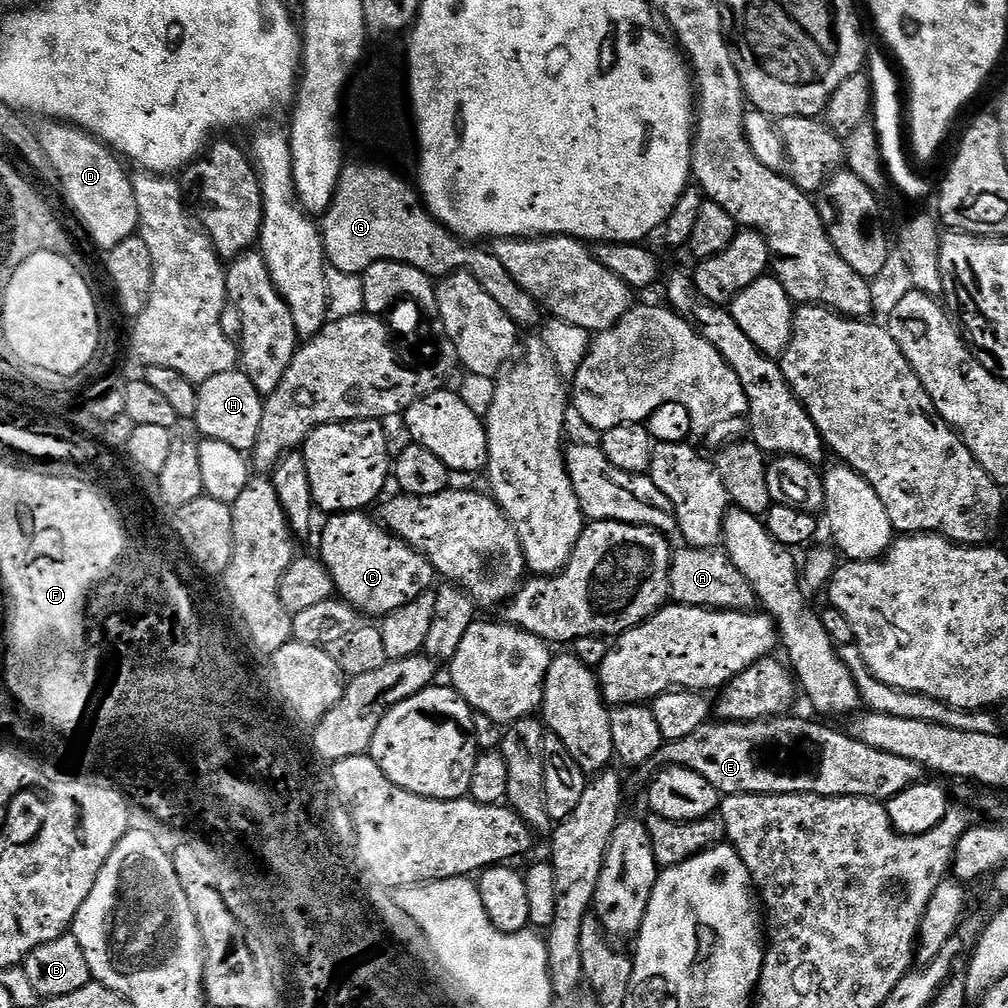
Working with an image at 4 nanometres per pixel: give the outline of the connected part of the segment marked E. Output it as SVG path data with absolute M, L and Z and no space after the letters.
M792 715L773 716L766 720L730 720L703 724L698 726L698 730L694 730L694 734L690 734L686 738L678 738L664 743L658 750L658 754L654 754L654 758L650 758L644 764L639 765L638 772L648 776L647 778L652 778L666 768L685 768L702 778L706 778L706 782L710 782L710 786L714 786L714 790L718 790L724 796L781 796L782 794L801 792L815 796L861 796L867 800L881 802L892 800L898 794L902 794L902 790L919 784L925 779L926 770L922 766L918 766L918 762L910 762L908 758L898 758L898 754L886 754L886 750L874 750L874 746L866 746L862 742L858 742L847 731L839 732L836 728L827 728L824 724L815 724L812 720L803 720L800 716Z

